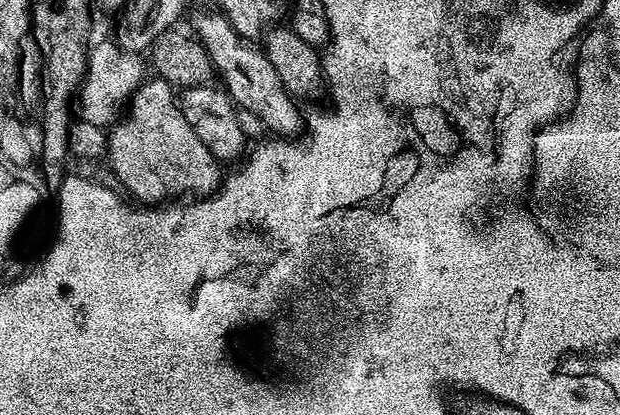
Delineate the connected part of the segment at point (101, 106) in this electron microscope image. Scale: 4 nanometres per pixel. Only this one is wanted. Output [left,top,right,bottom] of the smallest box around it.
[75,40,147,128]

